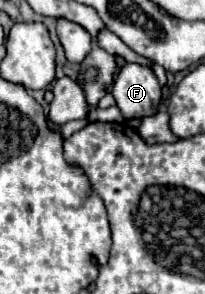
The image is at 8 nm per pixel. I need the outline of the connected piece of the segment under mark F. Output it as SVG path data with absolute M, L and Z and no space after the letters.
M126 64L120 68L114 80L112 96L116 98L116 106L128 122L156 114L162 102L162 88L150 68Z

